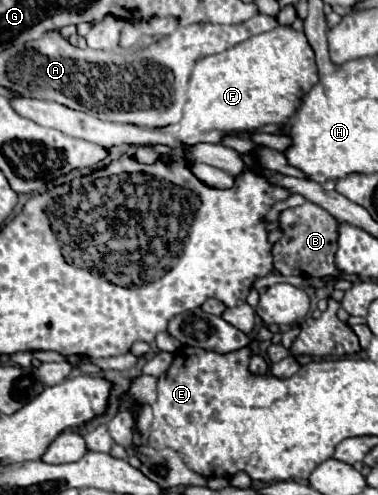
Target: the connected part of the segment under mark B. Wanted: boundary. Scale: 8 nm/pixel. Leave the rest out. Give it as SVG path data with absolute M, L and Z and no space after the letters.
M305 201L301 207L283 211L279 223L283 229L283 237L273 245L275 271L279 271L283 277L303 275L339 279L343 275L337 273L337 265L333 265L333 257L337 253L337 219L329 211L311 201Z

